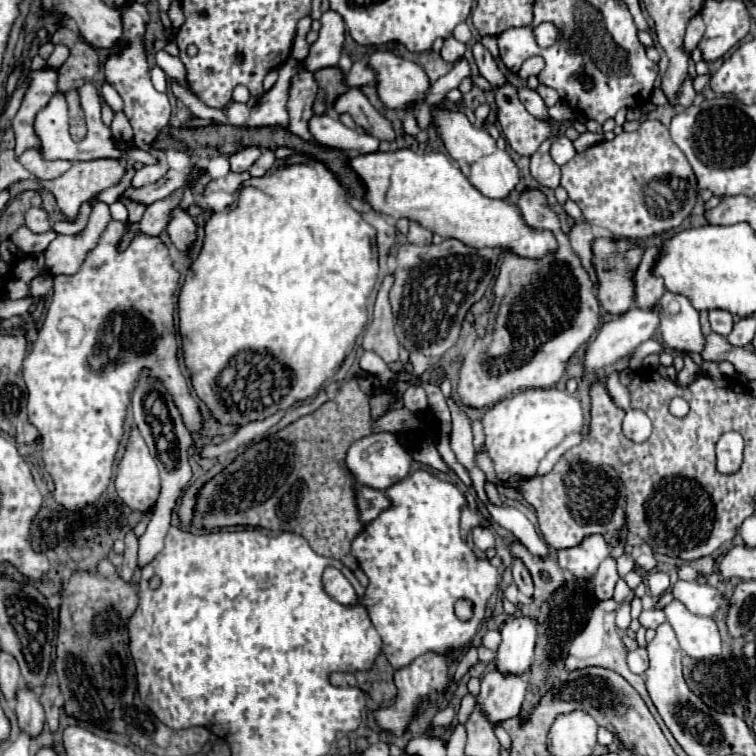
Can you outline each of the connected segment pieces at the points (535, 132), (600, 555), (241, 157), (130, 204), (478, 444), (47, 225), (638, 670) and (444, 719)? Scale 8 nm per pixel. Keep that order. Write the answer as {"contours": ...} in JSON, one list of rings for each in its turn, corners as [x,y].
{"contours":[[[[505,82],[505,86],[495,88],[495,104],[497,122],[501,124],[503,136],[517,154],[531,156],[551,134],[549,122],[537,120],[525,110],[521,100],[517,98],[517,90],[513,84]]],[[[587,536],[581,544],[559,550],[557,563],[565,572],[573,574],[581,580],[591,580],[599,568],[599,564],[609,556],[609,548],[603,536]]],[[[245,148],[245,150],[239,150],[239,152],[231,154],[229,156],[231,172],[245,172],[245,170],[249,170],[249,166],[257,160],[259,154],[261,154],[259,148]]],[[[119,194],[117,202],[125,204],[125,206],[127,206],[127,210],[129,210],[129,218],[127,218],[127,224],[135,224],[135,222],[139,222],[139,220],[141,220],[141,216],[143,216],[143,212],[147,210],[147,206],[145,206],[145,204],[141,204],[141,202],[135,202],[135,200],[127,198],[125,194]]],[[[475,421],[472,423],[472,432],[474,437],[473,443],[476,452],[478,452],[479,450],[485,448],[485,435],[481,421]]],[[[31,208],[27,214],[25,214],[25,226],[35,232],[35,234],[43,234],[43,232],[49,232],[53,222],[49,220],[47,212],[43,208]]],[[[635,648],[627,654],[627,664],[629,668],[635,672],[635,674],[643,674],[649,666],[649,660],[647,660],[647,650],[645,648]]],[[[449,703],[447,707],[441,711],[439,711],[431,722],[431,728],[427,730],[427,736],[431,736],[433,734],[433,730],[437,728],[437,726],[449,726],[455,717],[455,709],[454,706]]]]}

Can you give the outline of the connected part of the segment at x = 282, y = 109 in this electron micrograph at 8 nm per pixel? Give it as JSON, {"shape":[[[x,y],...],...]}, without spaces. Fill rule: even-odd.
{"shape":[[[289,58],[279,68],[279,80],[275,86],[263,94],[255,106],[251,108],[251,118],[247,128],[261,128],[261,126],[287,126],[287,94],[289,94],[289,80],[297,72],[297,62]]]}

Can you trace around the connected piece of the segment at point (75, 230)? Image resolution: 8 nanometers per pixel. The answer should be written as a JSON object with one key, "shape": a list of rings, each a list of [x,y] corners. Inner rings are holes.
{"shape":[[[89,200],[89,202],[85,202],[85,204],[81,206],[81,210],[79,210],[79,214],[77,214],[75,220],[57,222],[57,224],[53,226],[53,230],[59,232],[59,234],[79,234],[79,232],[85,228],[91,210],[93,210],[93,200]]]}

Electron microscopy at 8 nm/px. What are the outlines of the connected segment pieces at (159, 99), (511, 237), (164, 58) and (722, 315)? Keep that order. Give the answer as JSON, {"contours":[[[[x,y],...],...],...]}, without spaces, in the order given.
{"contours":[[[[127,2],[125,6],[119,8],[121,14],[121,22],[123,22],[123,36],[127,38],[127,42],[121,46],[121,50],[117,50],[115,54],[111,54],[103,66],[105,70],[105,80],[119,92],[119,96],[125,102],[125,116],[129,118],[131,126],[133,126],[133,134],[135,134],[135,144],[141,150],[147,150],[149,154],[153,154],[159,164],[157,166],[145,166],[139,172],[135,172],[131,186],[133,188],[143,188],[147,184],[157,182],[161,176],[165,176],[165,172],[169,170],[167,160],[165,160],[165,152],[155,150],[153,148],[153,140],[157,138],[157,134],[167,126],[169,118],[171,118],[171,106],[169,106],[169,98],[167,94],[161,94],[153,88],[151,84],[151,76],[149,76],[149,64],[147,64],[147,54],[145,54],[145,28],[149,22],[149,12],[145,4],[139,2]]],[[[395,150],[395,152],[373,152],[351,158],[351,168],[361,176],[367,186],[367,202],[371,208],[393,216],[395,220],[407,218],[419,222],[431,232],[437,232],[443,238],[457,238],[473,248],[501,248],[515,256],[537,260],[545,254],[557,250],[557,240],[551,230],[535,230],[531,228],[525,218],[521,218],[519,206],[511,200],[501,198],[487,198],[483,196],[461,172],[457,164],[451,164],[449,158],[441,152],[413,152],[413,150]]],[[[165,50],[157,52],[157,66],[161,66],[165,70],[165,74],[169,76],[171,82],[179,82],[183,88],[187,88],[187,70],[183,66],[183,62],[179,60],[179,56],[173,56]]],[[[711,310],[709,312],[709,322],[711,322],[711,330],[717,334],[727,336],[733,330],[733,314],[729,314],[727,310]]]]}

